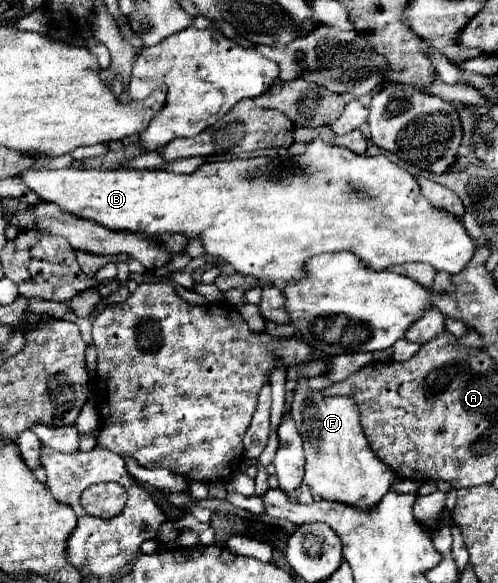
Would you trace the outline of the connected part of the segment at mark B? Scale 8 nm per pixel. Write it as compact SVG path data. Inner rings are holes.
M321 140L309 142L305 146L305 152L297 154L297 156L257 156L257 158L249 158L249 160L209 162L209 164L201 164L193 174L171 174L165 170L133 170L133 168L129 168L129 170L127 168L119 168L119 170L91 170L91 168L45 170L45 168L39 168L39 170L25 172L21 178L43 202L55 202L61 210L77 214L77 216L87 218L87 220L93 220L101 226L109 226L111 230L125 230L125 232L137 232L137 234L173 232L173 234L183 234L187 238L187 242L193 242L199 238L205 254L213 256L215 260L219 260L223 264L229 264L241 276L257 278L263 286L283 286L285 282L305 278L305 262L317 254L323 254L323 252L343 252L345 250L345 252L357 254L357 258L361 258L361 262L365 262L365 266L369 266L371 270L387 270L395 264L405 264L405 262L425 262L425 264L431 264L435 270L459 272L471 260L471 256L477 248L477 242L473 238L469 238L461 220L457 220L455 216L451 216L443 210L433 208L419 194L419 184L409 172L405 172L403 168L399 168L397 164L387 160L385 156L359 156L347 148L329 146Z

